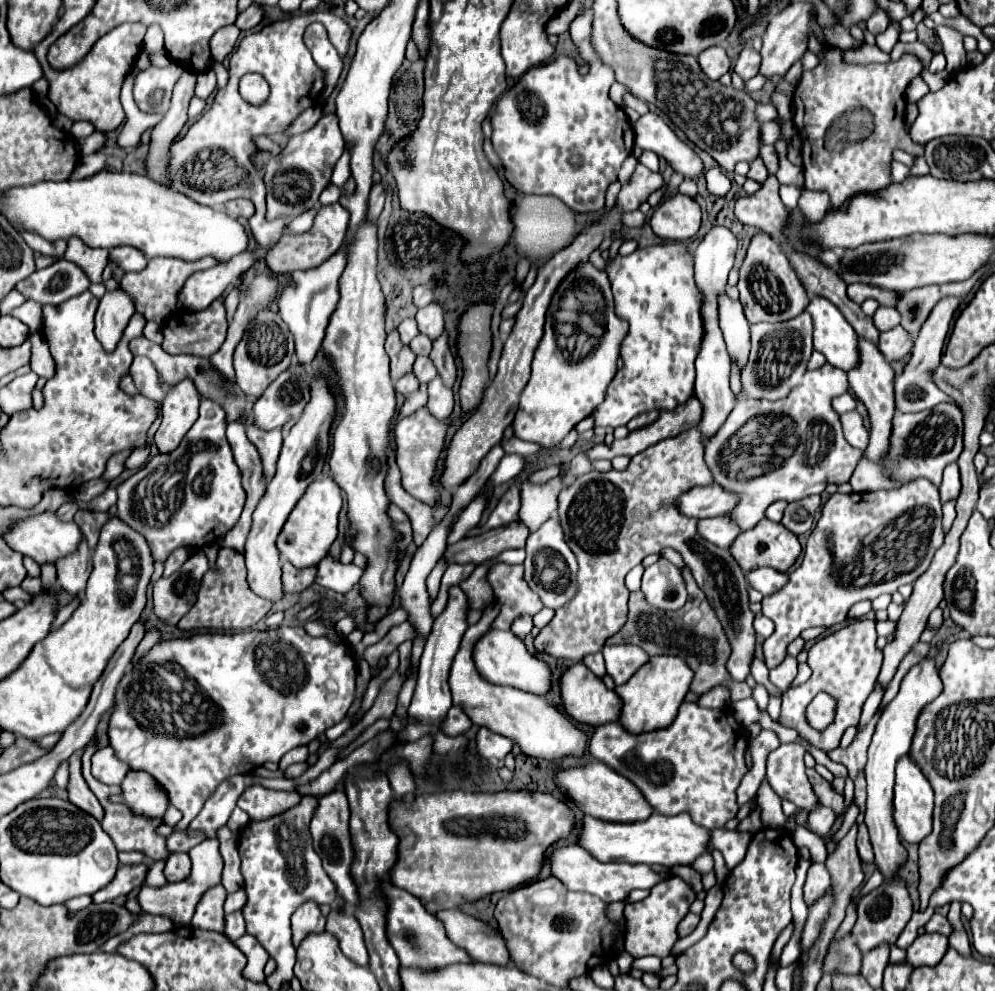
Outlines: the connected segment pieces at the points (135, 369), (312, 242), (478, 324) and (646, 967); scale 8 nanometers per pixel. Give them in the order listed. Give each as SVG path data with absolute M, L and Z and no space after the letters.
M135 356L133 364L131 364L131 376L133 376L133 382L135 382L137 390L143 396L153 398L157 402L163 400L165 390L161 386L161 378L159 378L155 366L151 364L151 360L147 360L143 356Z
M339 202L329 204L329 206L321 206L315 216L313 226L305 234L297 234L297 236L283 234L281 240L263 256L263 260L275 276L289 274L293 270L317 268L319 264L323 264L327 258L331 258L339 250L339 246L343 244L345 234L347 234L347 224L349 224L349 212Z
M489 302L475 304L475 308L471 308L471 312L467 312L467 316L463 316L463 320L459 322L459 356L465 368L465 376L459 388L459 400L461 400L463 412L473 412L477 408L477 404L481 402L485 384L489 382L487 360L489 360L489 350L491 350L491 328L489 328L491 312L493 312L493 306Z
M657 956L637 958L637 960L633 962L633 968L639 968L639 970L643 970L643 972L655 972L655 970L662 968L661 958L657 958Z

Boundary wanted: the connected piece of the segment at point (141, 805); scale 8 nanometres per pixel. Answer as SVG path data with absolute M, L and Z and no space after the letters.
M135 770L127 776L121 788L123 788L123 804L135 808L135 812L139 814L163 818L169 802L167 802L167 794L157 790L157 780L153 776Z

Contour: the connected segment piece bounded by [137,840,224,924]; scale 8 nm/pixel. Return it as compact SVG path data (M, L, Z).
M203 840L201 844L194 846L189 852L192 862L191 876L183 882L175 882L175 884L167 884L163 888L151 888L151 886L143 886L137 894L137 902L141 906L143 912L149 914L161 914L161 916L169 916L175 924L189 924L191 916L195 912L197 902L201 900L201 896L209 890L221 883L223 871L223 858L219 854L219 842L217 840Z

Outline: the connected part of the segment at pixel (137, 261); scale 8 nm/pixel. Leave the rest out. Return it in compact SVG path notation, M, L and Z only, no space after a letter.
M119 246L109 250L109 260L115 262L125 272L139 272L139 268L147 266L147 258L131 246Z

